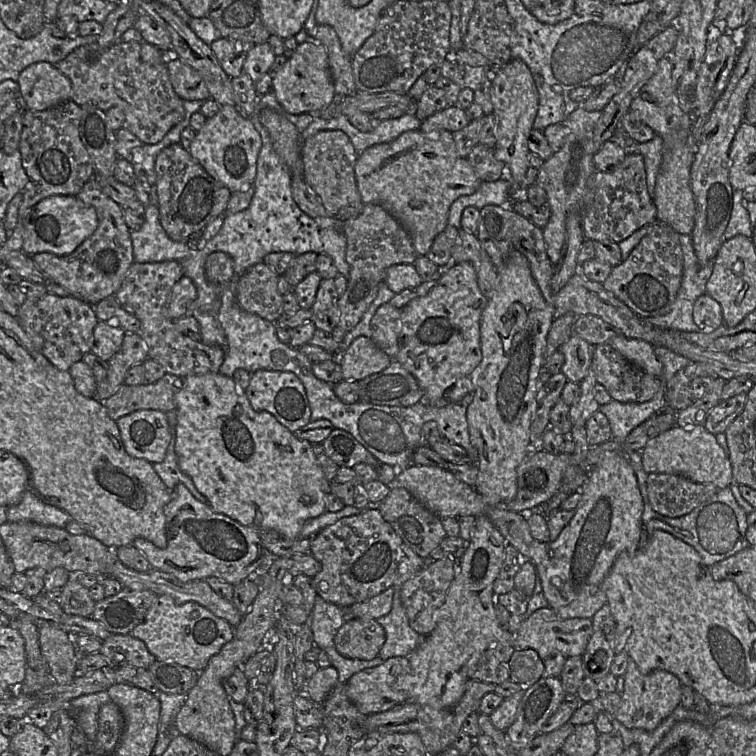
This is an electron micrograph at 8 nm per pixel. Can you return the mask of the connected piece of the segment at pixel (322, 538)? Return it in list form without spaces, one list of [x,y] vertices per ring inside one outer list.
[[[377,508],[365,509],[358,515],[344,517],[325,527],[310,538],[309,553],[321,564],[321,570],[311,578],[317,595],[341,608],[366,601],[392,587],[402,559],[402,539],[393,527],[384,520]]]

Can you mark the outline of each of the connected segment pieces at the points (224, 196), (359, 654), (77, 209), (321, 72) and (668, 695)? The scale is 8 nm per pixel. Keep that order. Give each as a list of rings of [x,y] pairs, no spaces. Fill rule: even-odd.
[[[180,143],[171,144],[160,151],[155,161],[158,209],[160,223],[173,241],[187,241],[192,233],[201,232],[215,217],[224,214],[231,191],[211,177]]]
[[[349,618],[339,628],[334,644],[344,657],[372,660],[377,657],[386,640],[384,628],[375,619]]]
[[[54,195],[47,197],[29,209],[24,218],[24,242],[22,251],[30,256],[49,252],[58,256],[71,254],[89,238],[98,227],[96,210],[77,196]]]
[[[314,39],[298,44],[283,67],[272,75],[272,80],[277,101],[290,114],[318,114],[336,97],[327,51],[324,45]]]
[[[630,658],[624,674],[621,703],[611,718],[618,720],[628,729],[654,730],[681,705],[681,694],[682,683],[676,675],[661,669],[654,670],[649,674],[642,674],[638,665]]]

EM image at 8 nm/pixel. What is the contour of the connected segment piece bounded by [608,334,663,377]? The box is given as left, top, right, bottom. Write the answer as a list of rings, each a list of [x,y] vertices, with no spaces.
[[[619,334],[608,344],[628,361],[654,377],[660,377],[663,366],[656,358],[654,346],[640,339],[626,337]]]

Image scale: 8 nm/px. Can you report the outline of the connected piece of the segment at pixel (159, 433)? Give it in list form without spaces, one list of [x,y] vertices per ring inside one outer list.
[[[138,410],[119,418],[117,426],[125,451],[132,457],[161,463],[171,434],[167,414],[160,410]]]

